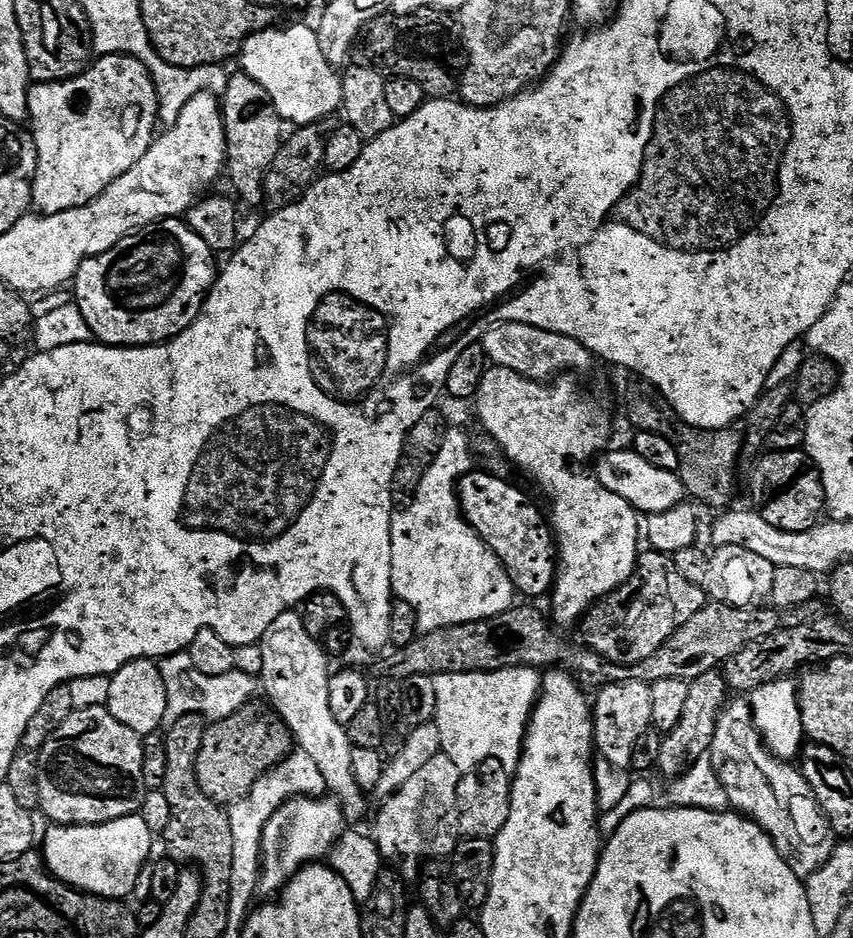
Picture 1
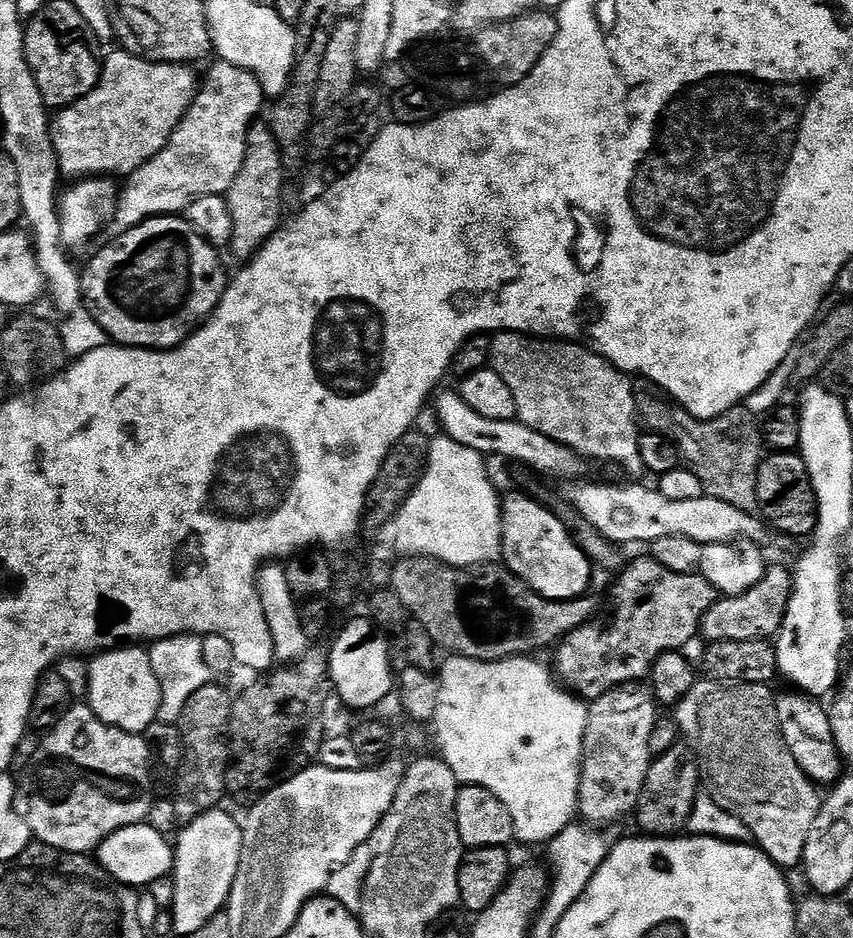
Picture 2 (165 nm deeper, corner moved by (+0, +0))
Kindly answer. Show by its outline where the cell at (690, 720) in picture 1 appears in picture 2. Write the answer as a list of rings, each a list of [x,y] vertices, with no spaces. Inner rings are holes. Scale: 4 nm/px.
[[[678,742],[666,754],[655,757],[648,767],[642,794],[636,803],[634,819],[641,833],[649,836],[675,836],[688,827],[688,819],[694,810],[695,800],[702,788],[700,765],[696,763],[693,749],[687,743]]]

